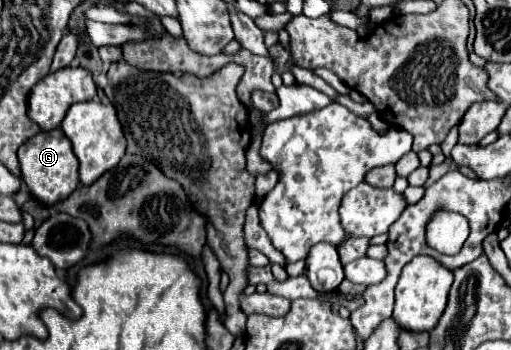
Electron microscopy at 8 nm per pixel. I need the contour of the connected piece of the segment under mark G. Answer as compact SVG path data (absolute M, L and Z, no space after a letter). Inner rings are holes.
M61 128L49 130L49 132L39 132L35 138L29 138L17 152L19 162L21 162L21 174L23 182L31 190L31 194L41 200L47 206L63 202L77 186L79 186L79 160L71 150L69 138L61 132Z

